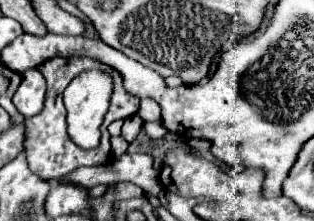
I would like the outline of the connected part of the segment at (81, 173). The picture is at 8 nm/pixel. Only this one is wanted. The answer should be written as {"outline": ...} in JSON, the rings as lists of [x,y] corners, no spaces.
{"outline":[[[144,152],[122,154],[114,158],[114,164],[108,162],[104,166],[84,166],[70,172],[66,178],[60,178],[72,184],[80,184],[84,188],[94,188],[98,184],[118,184],[118,182],[132,182],[140,186],[144,192],[158,196],[162,184],[158,180],[158,172],[152,168],[152,156]]]}

